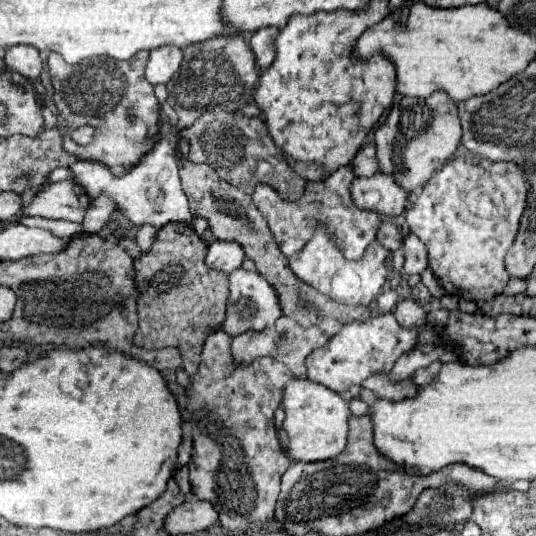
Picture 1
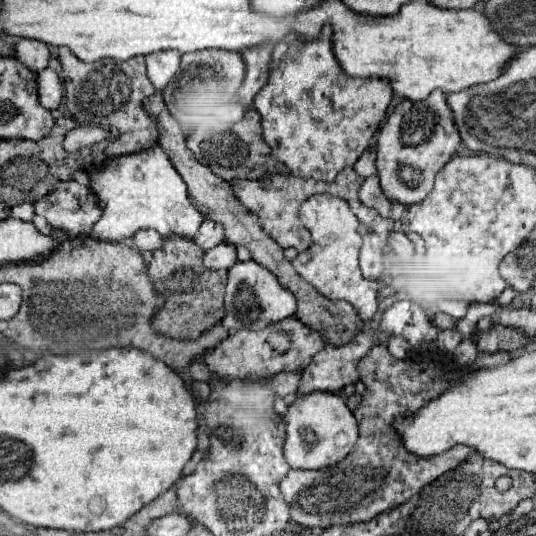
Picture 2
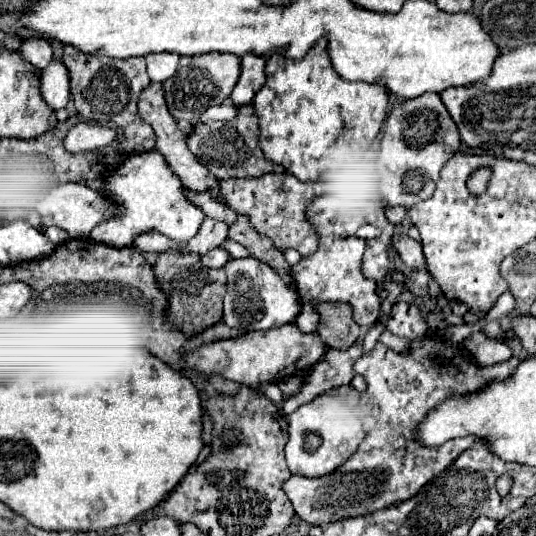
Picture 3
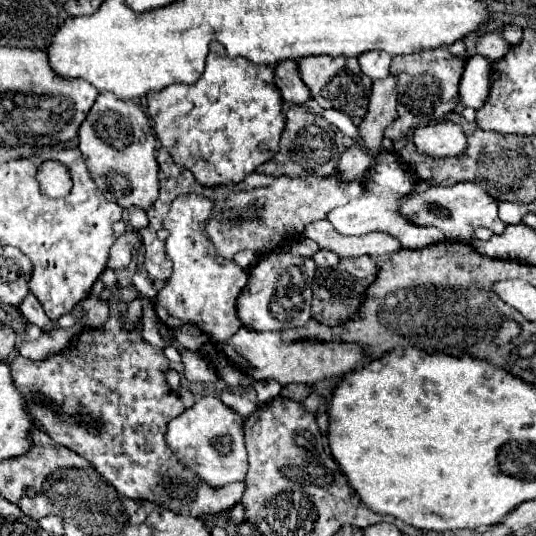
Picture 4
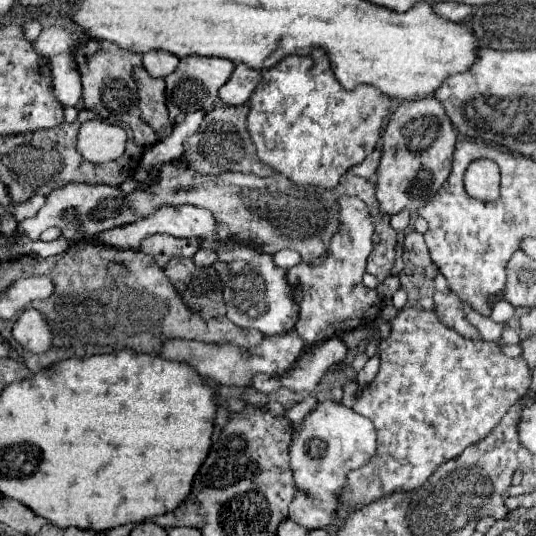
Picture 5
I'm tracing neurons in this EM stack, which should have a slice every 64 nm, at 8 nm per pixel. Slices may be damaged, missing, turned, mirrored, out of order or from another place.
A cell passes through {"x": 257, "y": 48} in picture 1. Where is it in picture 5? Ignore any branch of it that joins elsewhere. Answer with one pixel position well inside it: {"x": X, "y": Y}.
{"x": 239, "y": 90}

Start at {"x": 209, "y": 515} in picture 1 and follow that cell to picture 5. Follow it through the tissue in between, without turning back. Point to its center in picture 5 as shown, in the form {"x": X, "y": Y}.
{"x": 146, "y": 535}

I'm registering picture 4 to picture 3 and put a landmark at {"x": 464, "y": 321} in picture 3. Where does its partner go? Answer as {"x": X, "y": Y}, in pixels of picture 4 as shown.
{"x": 71, "y": 321}

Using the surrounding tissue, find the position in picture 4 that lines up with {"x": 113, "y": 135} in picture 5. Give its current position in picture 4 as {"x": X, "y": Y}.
{"x": 422, "y": 135}

